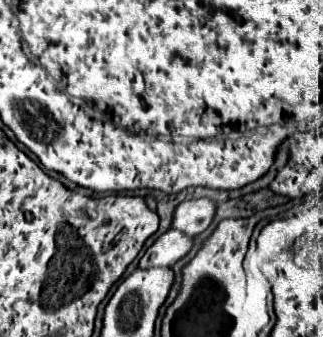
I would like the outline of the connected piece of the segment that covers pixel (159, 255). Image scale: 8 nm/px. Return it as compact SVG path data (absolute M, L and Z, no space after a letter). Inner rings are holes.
M165 231L141 257L139 267L171 267L175 261L179 261L187 251L191 249L191 237L183 235L179 231Z

